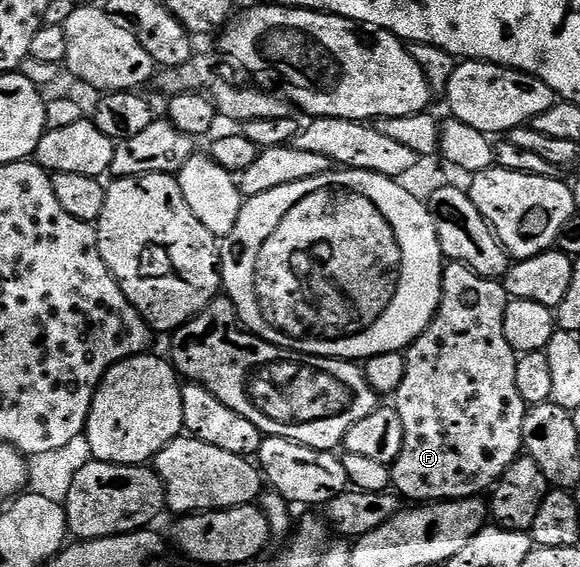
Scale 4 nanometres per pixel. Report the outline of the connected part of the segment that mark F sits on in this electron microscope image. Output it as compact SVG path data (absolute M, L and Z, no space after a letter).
M452 262L445 267L436 316L426 331L408 345L404 358L406 374L394 394L404 437L402 450L390 466L392 488L410 499L407 501L447 502L483 497L521 456L522 422L528 408L522 402L522 394L518 394L514 375L518 353L506 342L504 315L509 299L500 280L479 276L465 264Z

